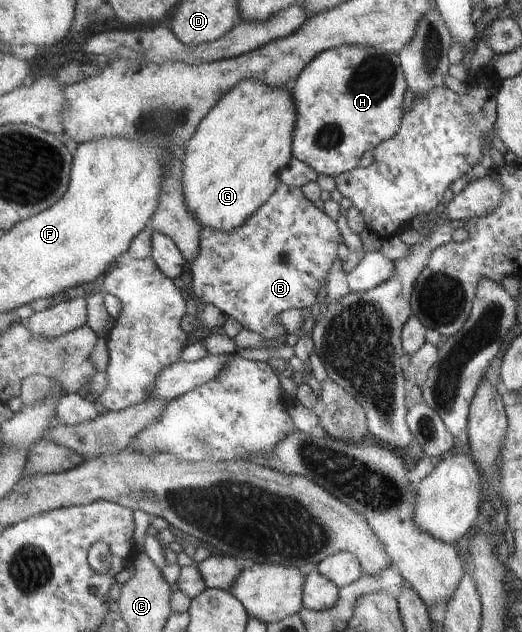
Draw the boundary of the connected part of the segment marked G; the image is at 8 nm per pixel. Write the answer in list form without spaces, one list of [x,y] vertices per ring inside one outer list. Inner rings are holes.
[[[255,80],[242,81],[241,84],[236,85],[226,96],[222,97],[222,100],[214,107],[210,115],[202,121],[201,125],[198,127],[198,132],[184,145],[183,151],[181,152],[184,161],[182,177],[183,193],[187,207],[194,215],[194,218],[203,227],[211,228],[218,232],[233,233],[241,228],[242,225],[245,224],[255,212],[258,212],[259,208],[262,208],[263,205],[274,196],[274,193],[278,191],[283,168],[286,168],[294,157],[292,152],[292,141],[296,122],[296,107],[290,88],[292,88],[291,85],[289,85],[287,89],[272,88],[267,84],[261,84]]]

